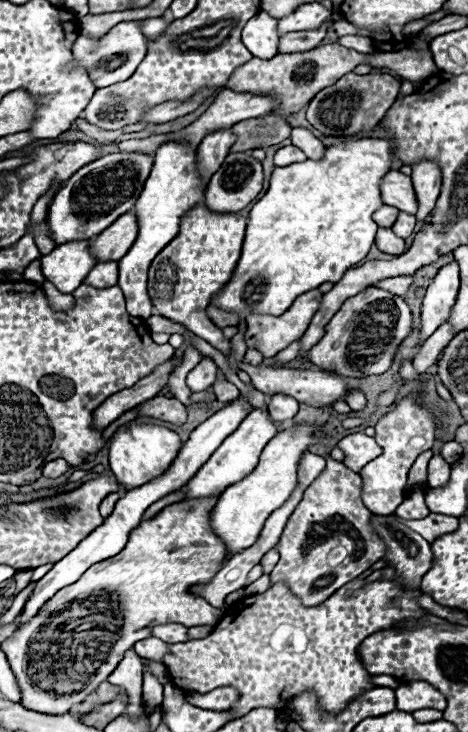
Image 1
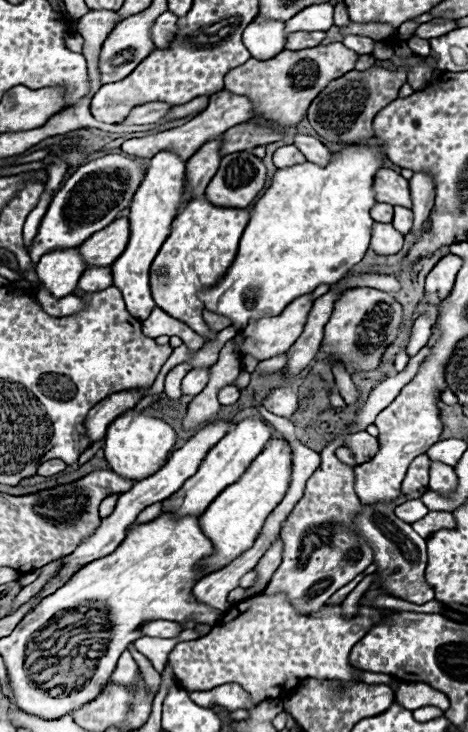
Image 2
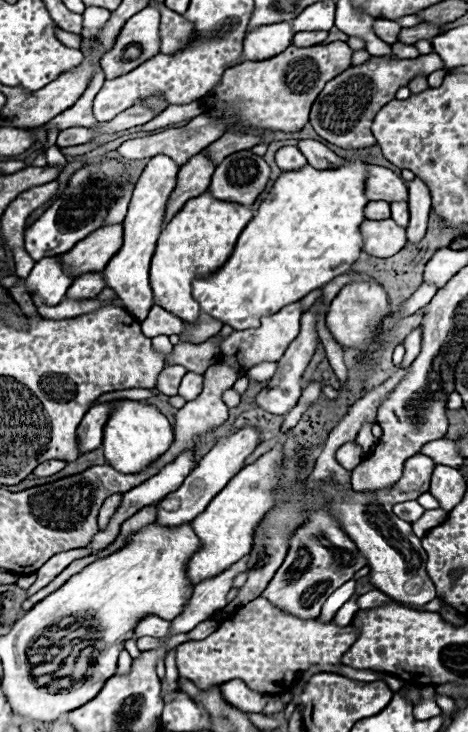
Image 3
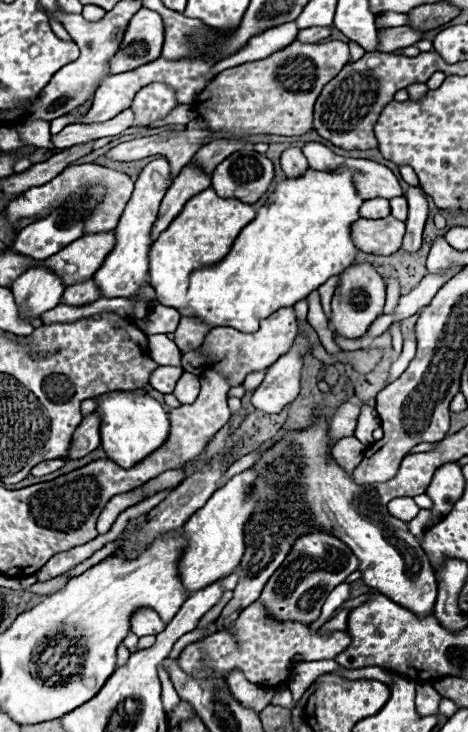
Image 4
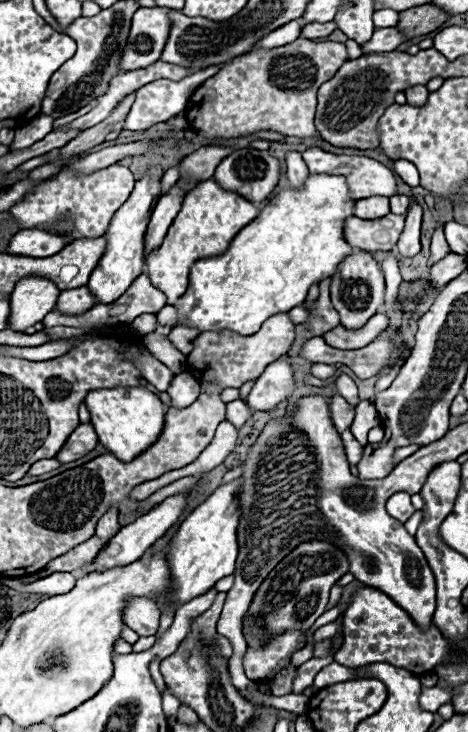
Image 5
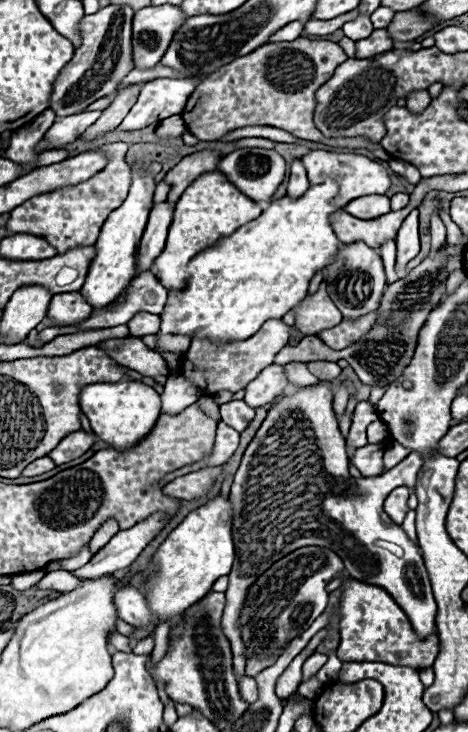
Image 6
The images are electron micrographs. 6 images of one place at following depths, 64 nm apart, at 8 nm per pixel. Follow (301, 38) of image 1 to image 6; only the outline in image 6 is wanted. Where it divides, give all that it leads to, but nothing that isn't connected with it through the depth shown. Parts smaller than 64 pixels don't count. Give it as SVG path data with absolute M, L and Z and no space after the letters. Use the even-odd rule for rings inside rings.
M352 10L352 12L348 12L348 14L344 14L344 16L338 16L336 20L308 20L306 22L306 28L304 28L304 34L312 34L312 36L324 36L324 34L332 34L334 30L338 30L338 28L342 28L342 24L344 22L348 22L348 20L354 20L354 18L358 18L358 10Z

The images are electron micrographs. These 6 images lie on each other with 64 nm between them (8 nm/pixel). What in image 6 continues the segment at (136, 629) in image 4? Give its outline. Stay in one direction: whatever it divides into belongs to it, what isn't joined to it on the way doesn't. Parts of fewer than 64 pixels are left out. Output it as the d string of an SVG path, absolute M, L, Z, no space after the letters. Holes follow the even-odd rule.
M122 586L114 594L114 606L116 606L116 616L132 626L146 626L152 622L146 598L138 588Z

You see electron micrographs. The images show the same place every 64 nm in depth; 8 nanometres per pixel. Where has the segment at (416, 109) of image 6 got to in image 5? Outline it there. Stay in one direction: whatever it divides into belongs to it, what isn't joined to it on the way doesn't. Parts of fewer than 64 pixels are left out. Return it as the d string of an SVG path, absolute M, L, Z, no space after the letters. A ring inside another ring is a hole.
M414 86L412 88L408 88L408 90L405 91L405 95L409 105L420 108L420 106L424 106L424 104L426 104L426 100L428 100L430 92L428 92L428 88L426 86Z

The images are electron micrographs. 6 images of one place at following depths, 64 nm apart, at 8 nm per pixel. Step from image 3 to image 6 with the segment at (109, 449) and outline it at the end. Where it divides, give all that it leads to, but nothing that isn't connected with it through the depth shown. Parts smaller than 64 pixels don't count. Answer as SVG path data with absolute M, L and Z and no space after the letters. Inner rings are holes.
M138 380L88 384L80 392L80 408L88 416L94 434L108 442L112 448L122 450L130 448L152 430L160 416L160 396L152 386L146 386Z

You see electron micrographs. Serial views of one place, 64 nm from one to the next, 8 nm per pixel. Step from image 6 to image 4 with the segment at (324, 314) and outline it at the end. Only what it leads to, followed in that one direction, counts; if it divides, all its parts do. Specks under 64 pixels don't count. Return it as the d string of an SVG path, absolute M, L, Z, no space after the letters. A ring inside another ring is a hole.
M332 276L332 278L328 278L328 280L318 288L320 298L322 298L322 308L324 308L324 314L328 316L328 320L330 320L330 314L332 314L331 300L332 294L334 294L334 288L336 288L336 282L338 282L338 276Z

